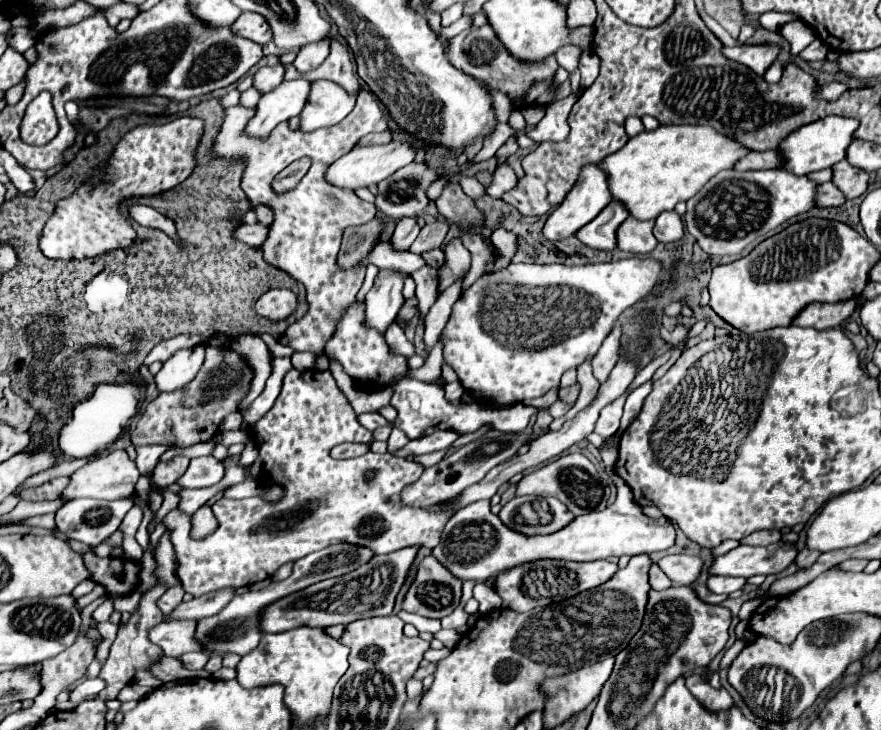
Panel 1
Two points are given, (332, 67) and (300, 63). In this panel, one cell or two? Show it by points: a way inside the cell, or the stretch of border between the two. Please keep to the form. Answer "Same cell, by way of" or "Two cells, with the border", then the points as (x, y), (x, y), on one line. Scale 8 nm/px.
Two cells, with the border (304, 76), (307, 72), (321, 66), (327, 59), (327, 56), (330, 54), (331, 39)

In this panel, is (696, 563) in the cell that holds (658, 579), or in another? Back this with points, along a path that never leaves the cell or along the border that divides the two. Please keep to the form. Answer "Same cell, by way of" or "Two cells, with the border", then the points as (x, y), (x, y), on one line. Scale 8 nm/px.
Two cells, with the border (657, 563), (659, 568), (673, 581), (673, 585)

